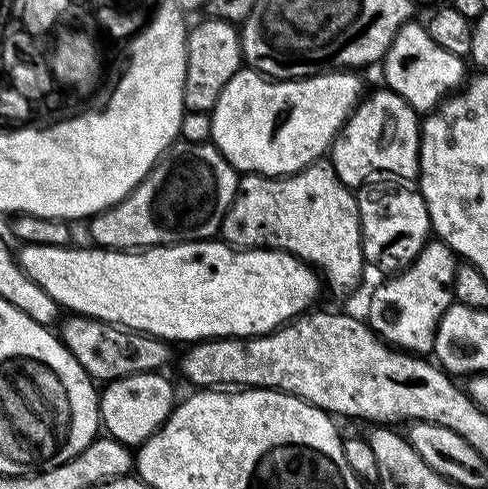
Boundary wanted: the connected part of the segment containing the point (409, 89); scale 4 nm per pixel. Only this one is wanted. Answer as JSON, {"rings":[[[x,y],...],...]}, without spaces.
{"rings":[[[411,20],[396,32],[385,58],[380,63],[385,85],[396,92],[413,110],[430,112],[451,92],[457,91],[467,77],[467,63],[452,52],[444,52],[436,40],[426,31],[425,25]]]}

